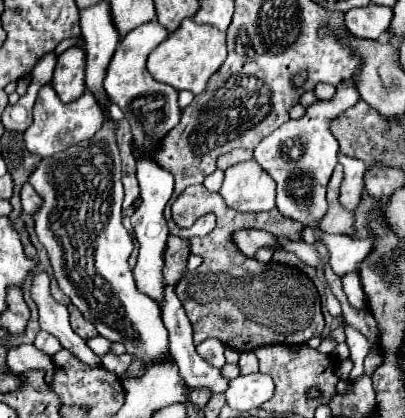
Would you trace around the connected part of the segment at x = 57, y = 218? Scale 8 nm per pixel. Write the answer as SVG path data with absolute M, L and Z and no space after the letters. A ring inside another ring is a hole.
M107 118L91 140L43 158L29 182L43 198L41 210L33 216L35 230L39 242L47 248L59 288L101 336L109 342L121 342L135 360L143 364L173 360L161 310L157 302L137 292L133 272L127 264L133 242L121 224L123 184L115 122Z

